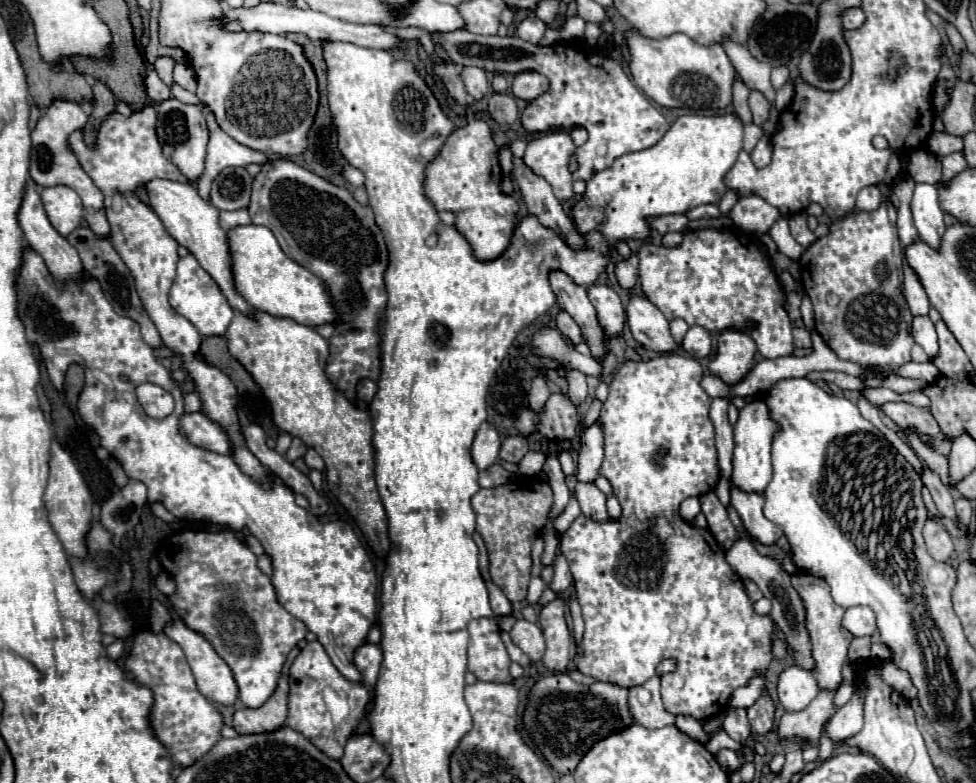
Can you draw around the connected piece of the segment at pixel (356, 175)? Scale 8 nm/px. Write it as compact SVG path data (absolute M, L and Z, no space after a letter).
M345 166L343 176L345 176L353 186L363 186L363 184L365 184L365 176L363 176L363 172L357 170L357 168L353 168L353 166Z

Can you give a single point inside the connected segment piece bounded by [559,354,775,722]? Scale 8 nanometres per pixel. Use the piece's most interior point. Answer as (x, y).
(650, 587)

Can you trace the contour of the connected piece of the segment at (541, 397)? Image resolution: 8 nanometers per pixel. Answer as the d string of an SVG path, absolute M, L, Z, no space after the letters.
M535 378L531 382L531 392L529 392L529 408L535 412L535 414L541 414L543 408L545 408L545 402L549 400L551 392L549 392L549 386L545 382L545 378Z

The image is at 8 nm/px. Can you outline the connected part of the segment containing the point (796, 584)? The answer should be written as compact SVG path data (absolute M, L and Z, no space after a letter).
M795 572L795 574L791 574L791 584L799 592L799 596L803 600L803 608L807 612L805 624L807 624L807 632L811 636L811 652L813 652L813 660L815 660L815 668L811 672L817 680L819 690L835 692L839 688L839 684L843 682L841 666L847 660L847 648L853 640L851 632L847 632L841 626L841 618L845 614L845 608L841 608L833 602L831 592L829 592L829 584L823 578L817 578L817 576L811 576L805 572Z

